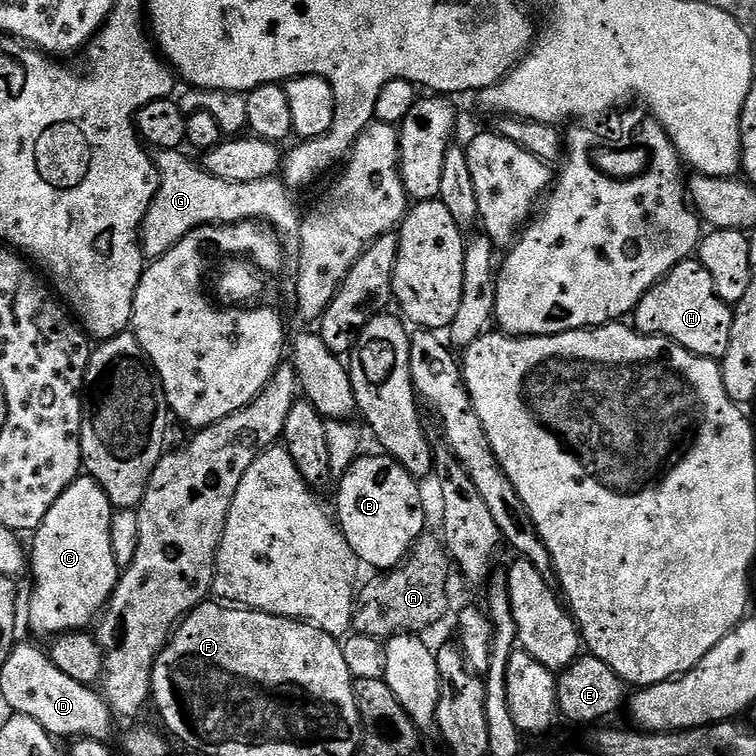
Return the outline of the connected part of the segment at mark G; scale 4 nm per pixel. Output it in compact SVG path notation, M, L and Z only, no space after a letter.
M160 150L155 153L160 185L154 202L150 202L144 226L140 229L140 246L144 250L145 261L162 258L162 254L178 246L178 242L196 228L243 224L245 220L263 222L275 228L285 253L292 258L299 257L302 212L296 209L292 201L293 193L283 179L267 176L264 180L254 182L226 182L222 178L214 178L214 174L182 153L180 150Z

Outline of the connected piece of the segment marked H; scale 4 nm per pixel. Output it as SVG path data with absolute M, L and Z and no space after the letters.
M689 258L667 272L638 302L634 327L643 335L665 336L696 356L720 362L730 346L733 311L733 305L718 298L714 278L710 278L706 266L702 266L699 259Z

